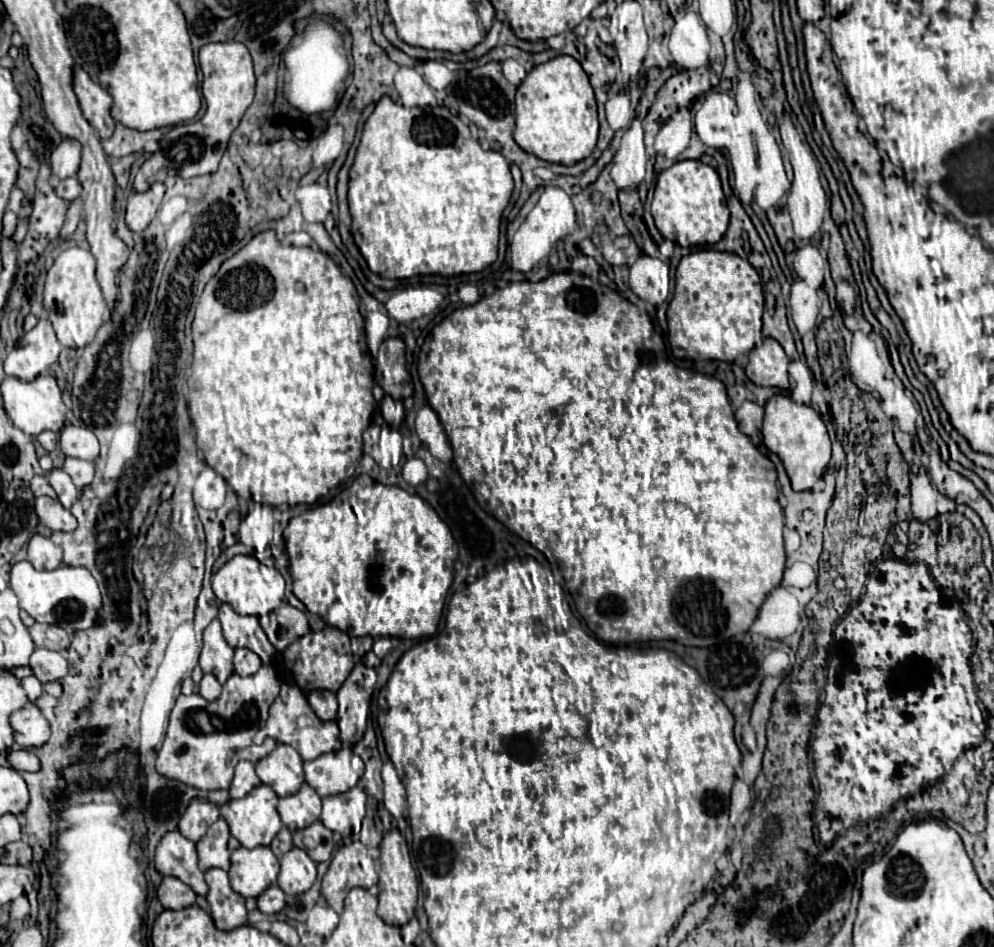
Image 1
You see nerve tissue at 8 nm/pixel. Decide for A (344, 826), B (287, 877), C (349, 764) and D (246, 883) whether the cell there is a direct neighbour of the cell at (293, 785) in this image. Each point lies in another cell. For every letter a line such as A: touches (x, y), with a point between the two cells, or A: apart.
A: apart
B: apart
C: touches (303, 771)
D: apart

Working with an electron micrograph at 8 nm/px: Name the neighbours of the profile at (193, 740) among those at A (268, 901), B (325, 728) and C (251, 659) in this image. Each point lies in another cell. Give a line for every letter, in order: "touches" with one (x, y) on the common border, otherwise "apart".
A: apart
B: touches (267, 719)
C: touches (248, 675)

